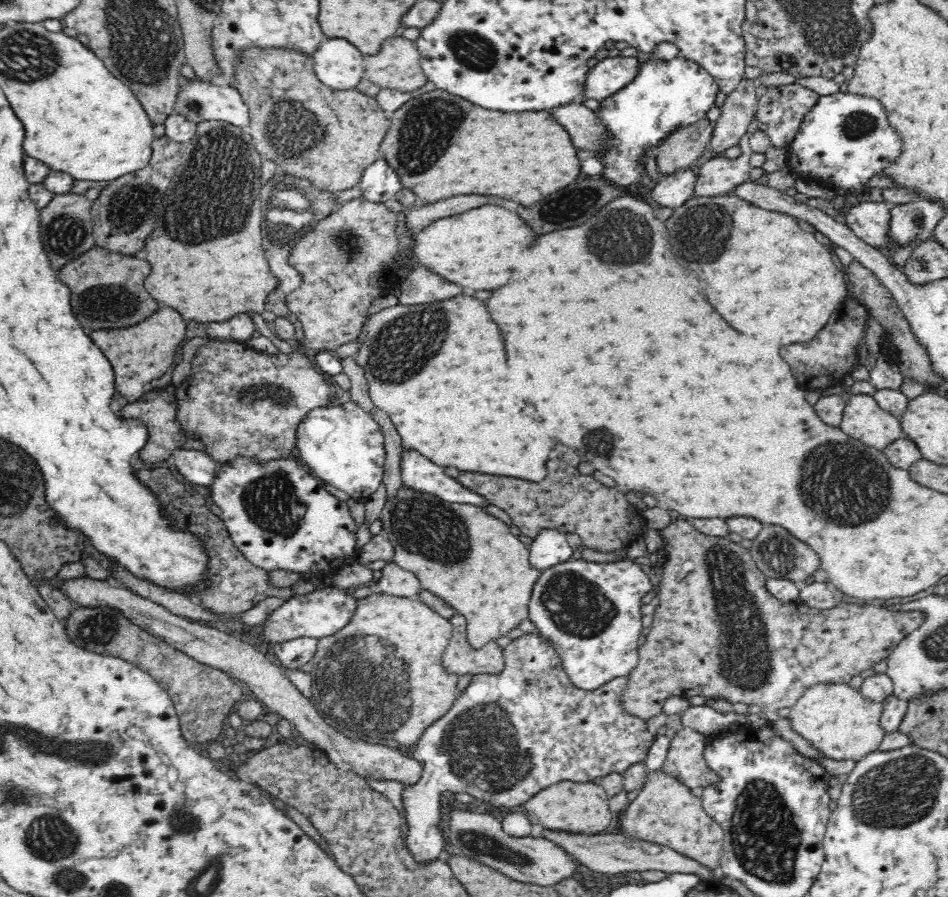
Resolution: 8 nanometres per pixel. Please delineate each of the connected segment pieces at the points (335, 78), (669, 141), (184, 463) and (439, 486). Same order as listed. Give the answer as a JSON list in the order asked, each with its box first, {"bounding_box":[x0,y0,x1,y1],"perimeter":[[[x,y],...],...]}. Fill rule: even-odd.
[{"bounding_box":[312,38,364,91],"perimeter":[[[344,38],[322,41],[312,55],[318,80],[335,91],[356,89],[363,78],[364,54]]]},{"bounding_box":[656,118,713,175],"perimeter":[[[708,118],[698,119],[692,125],[672,131],[667,137],[663,138],[661,145],[657,146],[656,160],[657,168],[665,175],[674,174],[676,171],[691,168],[691,165],[704,156],[704,149],[708,147],[709,140],[712,138],[713,127]]]},{"bounding_box":[173,448,218,486],"perimeter":[[[179,448],[173,457],[174,466],[183,478],[200,486],[210,486],[214,482],[218,464],[205,451]]]},{"bounding_box":[401,449,490,506],"perimeter":[[[404,449],[401,466],[402,483],[411,490],[430,493],[451,503],[490,506],[486,497],[461,486],[445,474],[444,468],[422,458],[418,451]]]}]

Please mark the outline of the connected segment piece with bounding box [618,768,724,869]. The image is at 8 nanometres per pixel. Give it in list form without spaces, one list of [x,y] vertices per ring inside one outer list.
[[[662,768],[649,772],[638,796],[620,812],[618,822],[626,835],[630,834],[631,838],[640,838],[641,841],[650,840],[650,842],[670,846],[676,852],[686,855],[708,868],[716,869],[721,864],[723,853],[723,828],[703,809],[701,798],[692,795],[690,790],[690,787],[684,785],[676,777],[665,773]]]

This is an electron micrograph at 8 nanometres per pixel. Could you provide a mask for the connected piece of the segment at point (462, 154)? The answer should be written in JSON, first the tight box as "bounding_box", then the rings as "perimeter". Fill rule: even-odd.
{"bounding_box":[379,89,580,206],"perimeter":[[[435,89],[408,100],[389,114],[389,128],[379,146],[383,158],[398,173],[402,186],[415,193],[424,203],[432,204],[456,194],[492,194],[532,206],[536,200],[572,184],[580,174],[578,150],[570,134],[558,124],[550,111],[530,114],[506,114],[482,110],[458,95]]]}

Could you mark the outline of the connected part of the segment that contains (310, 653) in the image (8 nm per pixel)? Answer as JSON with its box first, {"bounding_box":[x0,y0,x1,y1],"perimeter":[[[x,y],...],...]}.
{"bounding_box":[273,637,317,669],"perimeter":[[[300,637],[276,643],[273,650],[286,668],[300,669],[303,664],[314,658],[317,646],[317,638]]]}

